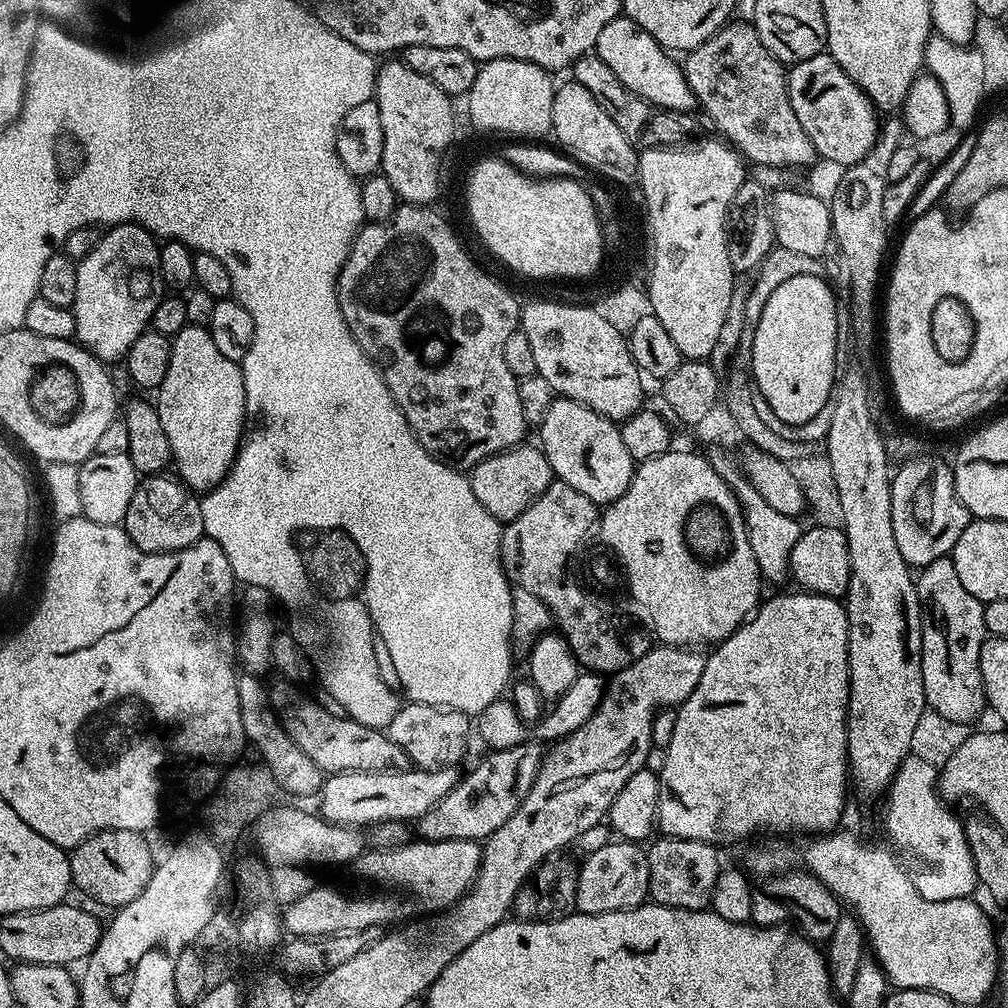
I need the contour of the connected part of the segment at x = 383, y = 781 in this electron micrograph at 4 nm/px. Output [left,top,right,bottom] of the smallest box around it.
[318,767,458,826]

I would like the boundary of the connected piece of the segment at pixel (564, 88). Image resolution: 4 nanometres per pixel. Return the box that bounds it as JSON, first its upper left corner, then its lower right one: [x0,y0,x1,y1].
[551,82,637,184]

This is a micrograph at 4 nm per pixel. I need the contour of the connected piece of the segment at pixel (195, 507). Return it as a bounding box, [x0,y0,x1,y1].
[122,474,205,554]

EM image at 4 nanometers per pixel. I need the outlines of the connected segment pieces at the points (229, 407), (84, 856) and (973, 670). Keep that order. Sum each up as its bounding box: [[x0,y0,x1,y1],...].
[[154,324,246,490],[71,829,153,910],[918,556,986,724]]

